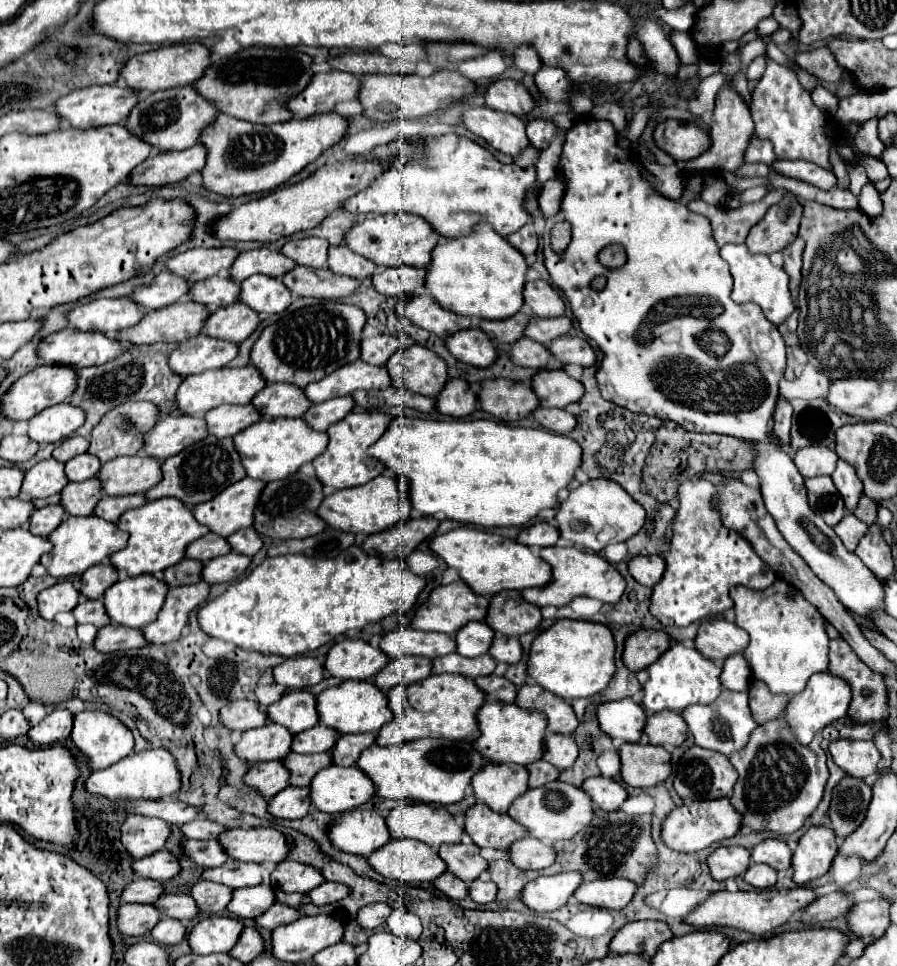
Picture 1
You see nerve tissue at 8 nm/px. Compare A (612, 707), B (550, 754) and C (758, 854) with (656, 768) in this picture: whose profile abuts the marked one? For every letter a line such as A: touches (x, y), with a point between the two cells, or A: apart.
A: touches (634, 742)
B: apart
C: apart

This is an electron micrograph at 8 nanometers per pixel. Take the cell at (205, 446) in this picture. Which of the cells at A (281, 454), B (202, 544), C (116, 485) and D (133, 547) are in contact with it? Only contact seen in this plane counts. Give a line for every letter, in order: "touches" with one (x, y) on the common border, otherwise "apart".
A: touches (239, 456)
B: apart
C: touches (158, 482)
D: touches (172, 497)

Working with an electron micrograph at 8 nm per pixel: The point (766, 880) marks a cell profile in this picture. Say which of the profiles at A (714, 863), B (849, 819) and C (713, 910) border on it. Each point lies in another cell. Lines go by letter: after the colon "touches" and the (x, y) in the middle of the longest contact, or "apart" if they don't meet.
A: touches (746, 870)
B: apart
C: touches (761, 889)

